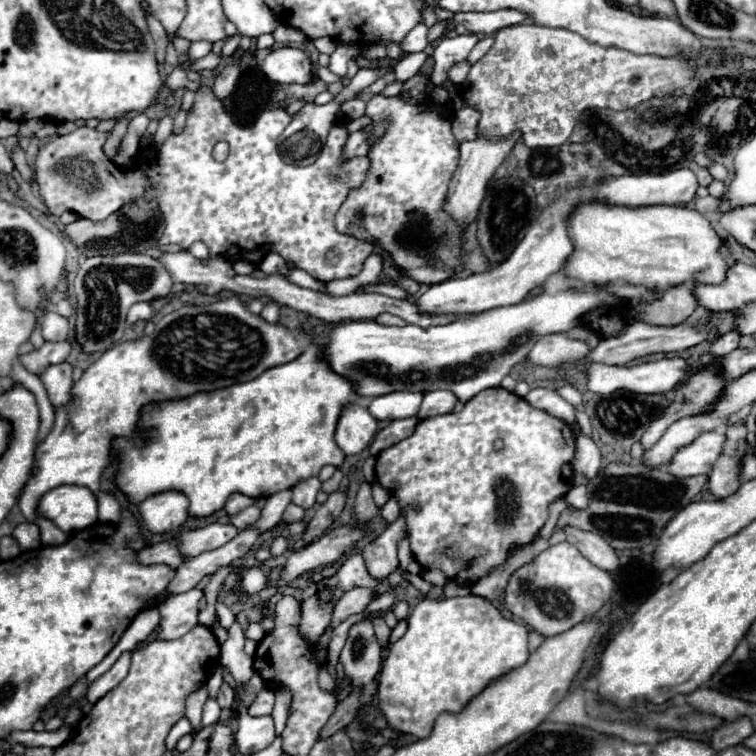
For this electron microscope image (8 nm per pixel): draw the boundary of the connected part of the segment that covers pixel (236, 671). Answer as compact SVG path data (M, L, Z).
M234 621L228 629L228 639L222 643L220 663L230 667L236 683L248 683L254 675L252 657L244 653L244 629L238 621Z

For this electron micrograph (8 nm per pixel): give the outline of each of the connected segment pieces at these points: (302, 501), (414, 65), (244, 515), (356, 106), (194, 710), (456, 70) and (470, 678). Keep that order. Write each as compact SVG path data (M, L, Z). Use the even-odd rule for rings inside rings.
M310 477L310 479L304 479L302 483L296 483L292 487L292 503L304 507L304 509L310 509L314 503L316 503L316 493L320 491L320 481L318 477Z
M412 53L412 55L404 55L404 59L400 59L398 61L398 65L394 67L394 75L396 75L396 81L408 81L410 77L414 77L418 71L420 71L420 67L422 67L422 63L426 61L426 53Z
M252 505L252 507L240 511L238 515L230 517L230 519L232 519L232 525L234 525L234 527L238 527L240 531L244 531L244 529L254 527L256 521L258 521L258 517L260 517L260 509L258 509L256 505Z
M350 99L348 103L344 103L342 105L342 109L340 109L340 115L342 115L342 119L348 119L348 121L354 121L354 119L358 119L358 117L362 117L364 115L364 109L366 109L366 103L362 101L362 99Z
M198 687L194 693L190 693L190 697L186 699L186 717L190 719L194 731L202 729L202 705L206 703L208 693L206 687Z
M468 61L456 63L456 65L450 69L450 79L452 79L454 83L462 85L464 79L466 79L466 75L468 75L468 71L470 71L470 63L468 63Z
M478 595L450 597L450 599L422 599L408 615L406 633L388 647L382 671L378 675L378 703L388 723L416 739L424 739L432 733L434 721L440 713L458 713L466 703L478 695L490 681L498 679L510 669L516 669L528 659L528 629L504 617L490 601Z

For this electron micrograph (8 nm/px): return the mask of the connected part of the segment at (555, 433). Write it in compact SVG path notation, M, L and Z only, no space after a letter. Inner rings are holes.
M492 387L492 389L480 391L474 399L464 403L464 409L458 413L452 411L446 415L422 419L410 437L398 441L396 445L392 445L384 451L380 451L380 455L376 459L376 477L378 477L378 483L392 493L392 497L398 501L400 509L406 511L406 525L408 525L408 537L410 537L410 547L412 547L414 559L426 569L434 569L434 567L442 569L448 579L454 579L458 583L472 583L472 581L480 579L482 575L486 575L490 569L500 567L506 561L506 557L516 549L516 545L528 545L534 541L540 527L548 519L548 505L552 501L556 501L558 497L564 497L568 493L568 489L572 487L574 453L576 453L576 437L574 437L572 429L562 419L556 419L556 417L548 415L546 411L532 407L526 399L506 391L502 387ZM496 439L504 441L502 451L494 449ZM414 505L418 505L420 509L414 511Z

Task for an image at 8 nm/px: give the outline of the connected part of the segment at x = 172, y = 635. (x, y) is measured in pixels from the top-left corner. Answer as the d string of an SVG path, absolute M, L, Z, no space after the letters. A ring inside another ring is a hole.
M193 588L182 595L172 595L160 603L160 625L158 639L172 641L186 635L198 625L199 601L204 590Z

